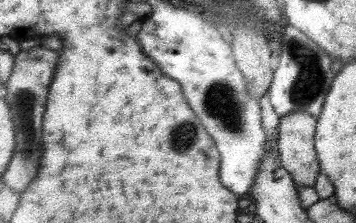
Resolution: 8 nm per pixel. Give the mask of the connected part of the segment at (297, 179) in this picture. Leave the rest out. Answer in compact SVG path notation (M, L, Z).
M293 111L279 119L278 156L295 185L313 186L319 176L314 141L316 124L317 118L305 111Z

